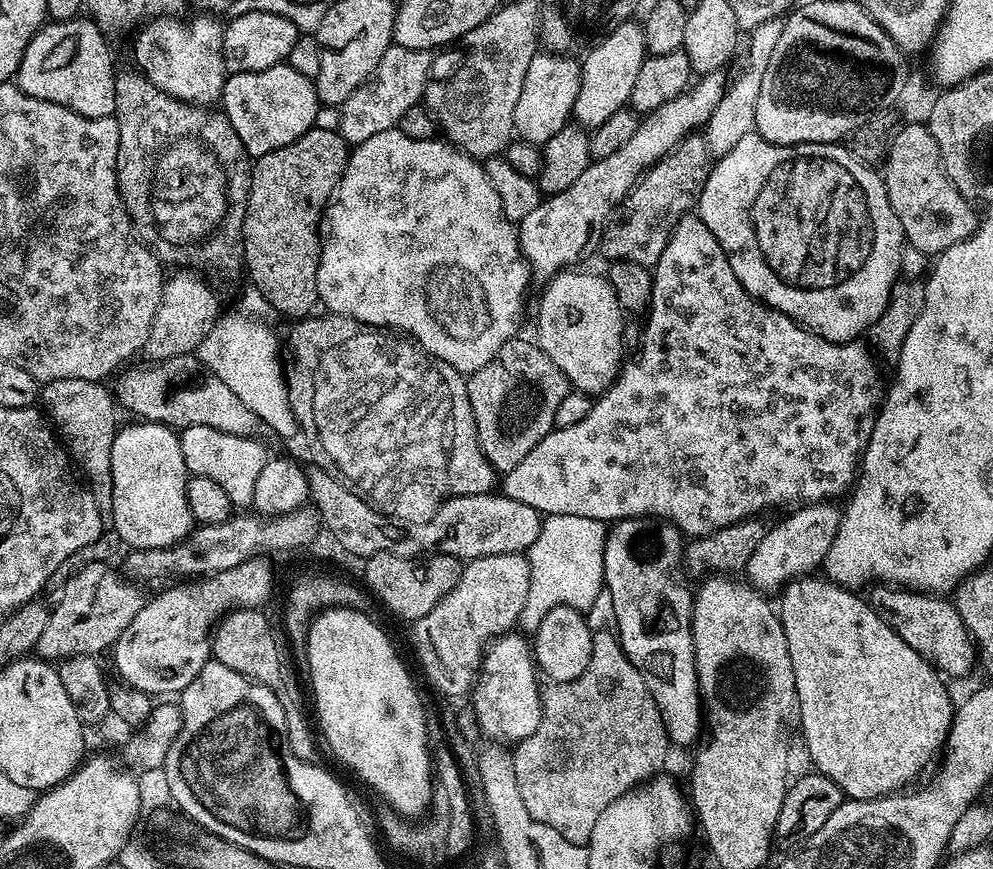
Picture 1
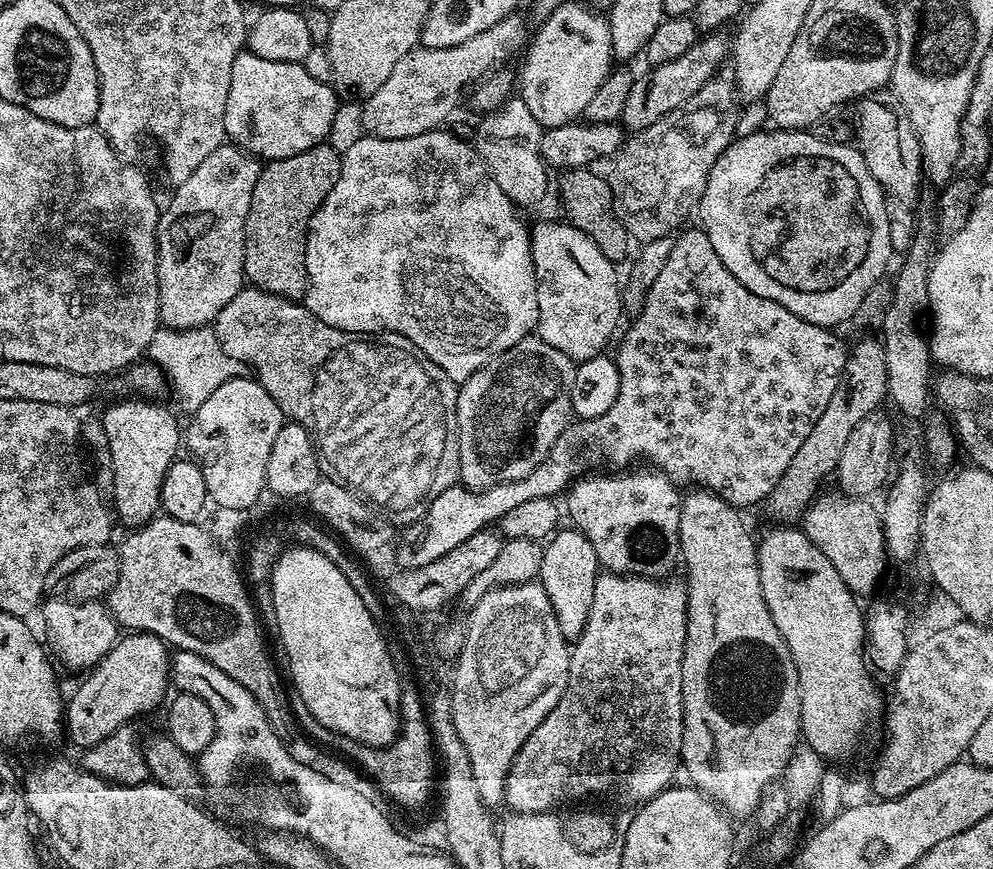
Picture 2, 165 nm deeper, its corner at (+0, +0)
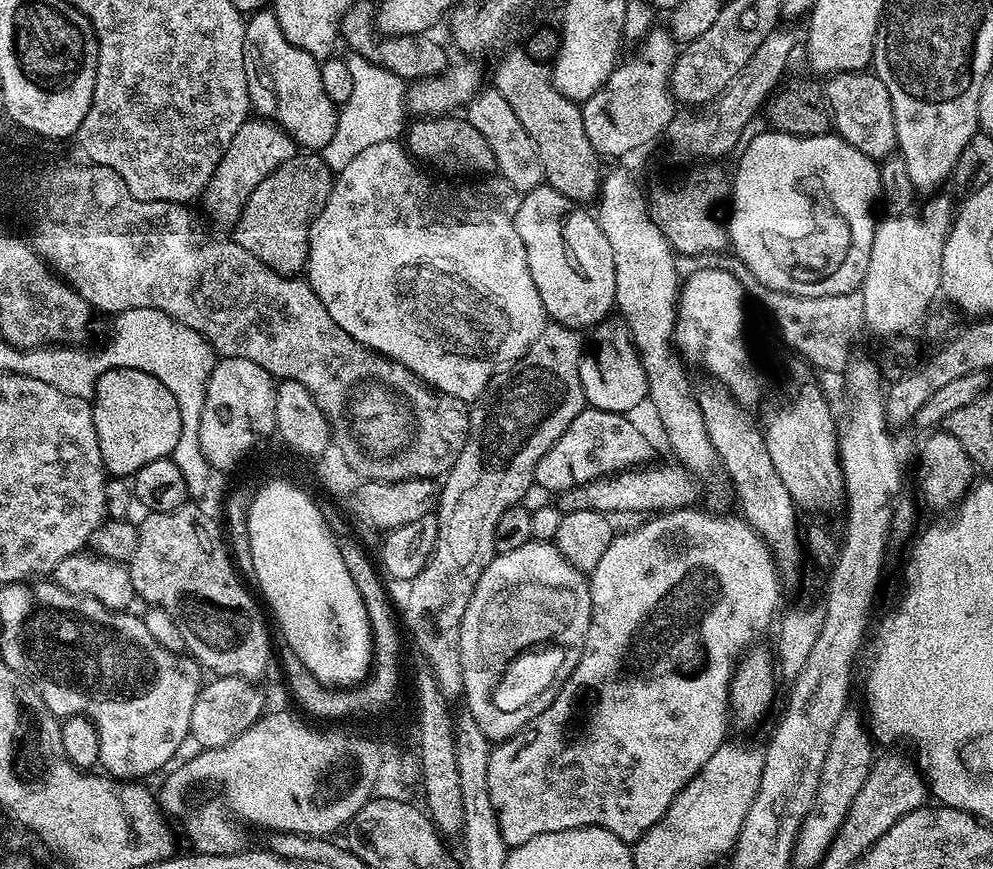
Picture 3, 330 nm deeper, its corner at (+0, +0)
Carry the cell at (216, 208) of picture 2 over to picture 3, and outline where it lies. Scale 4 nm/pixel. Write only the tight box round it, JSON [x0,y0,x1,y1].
[202,118,298,226]

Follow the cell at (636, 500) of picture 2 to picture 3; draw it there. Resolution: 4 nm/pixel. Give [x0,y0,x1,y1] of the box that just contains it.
[535,407,653,494]

